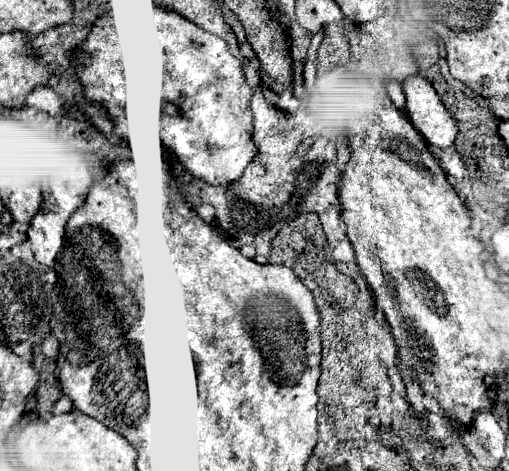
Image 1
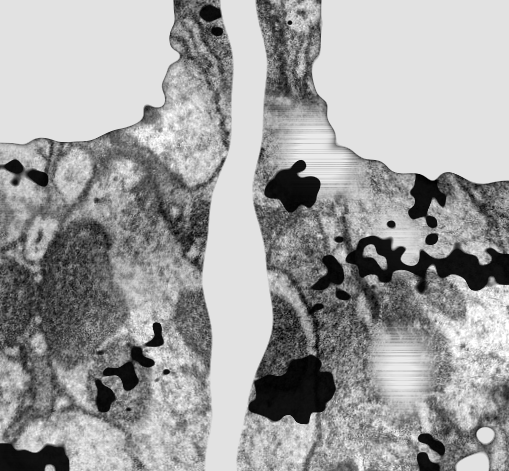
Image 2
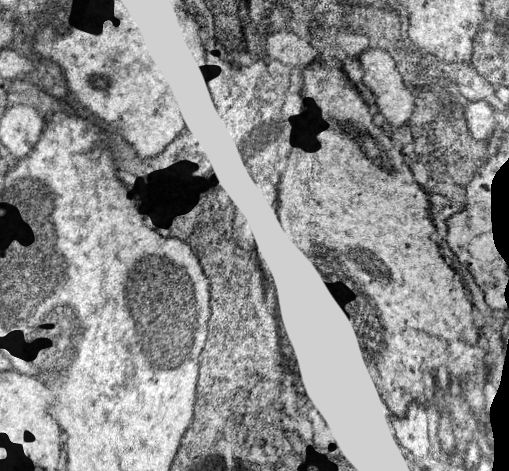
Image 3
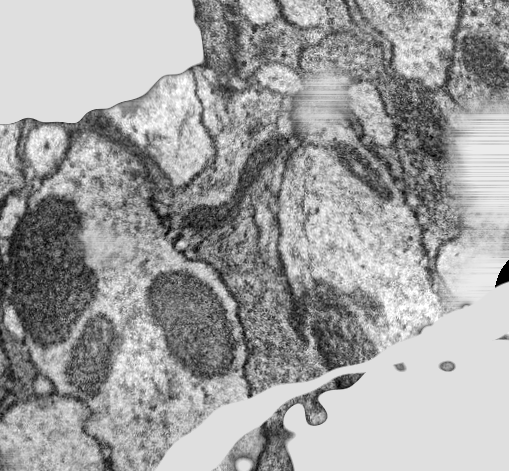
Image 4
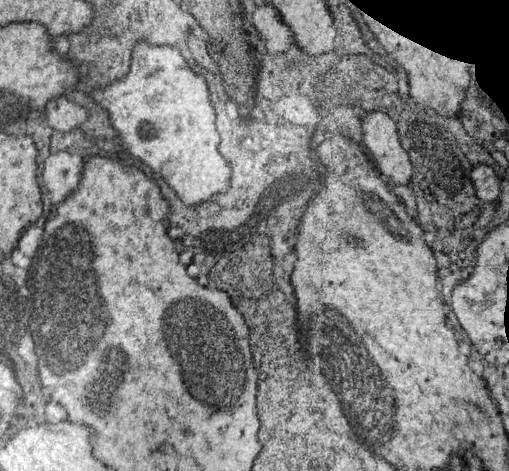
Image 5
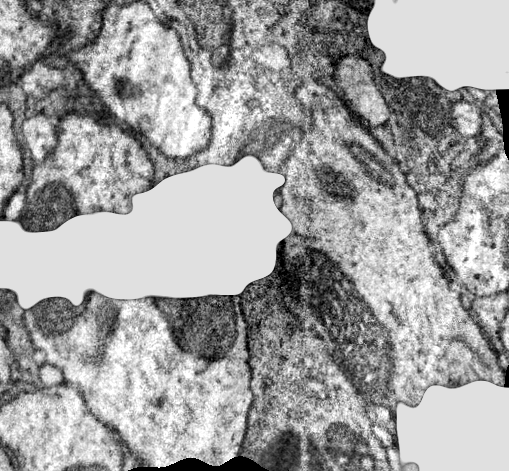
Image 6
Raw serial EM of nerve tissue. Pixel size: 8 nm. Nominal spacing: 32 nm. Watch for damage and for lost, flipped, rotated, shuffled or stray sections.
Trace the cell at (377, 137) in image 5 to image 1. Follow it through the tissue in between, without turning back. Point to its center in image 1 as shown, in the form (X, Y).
(426, 112)

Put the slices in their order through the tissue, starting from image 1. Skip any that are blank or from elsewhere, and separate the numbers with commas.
1, 2, 3, 4, 5, 6

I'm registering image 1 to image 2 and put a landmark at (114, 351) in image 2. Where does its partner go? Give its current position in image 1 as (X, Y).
(123, 353)

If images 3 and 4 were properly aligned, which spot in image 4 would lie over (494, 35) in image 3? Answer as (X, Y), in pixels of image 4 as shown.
(471, 64)

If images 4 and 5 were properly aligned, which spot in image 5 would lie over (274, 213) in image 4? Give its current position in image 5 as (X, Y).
(290, 246)

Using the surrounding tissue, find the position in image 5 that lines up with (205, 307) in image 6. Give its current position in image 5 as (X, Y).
(215, 355)

